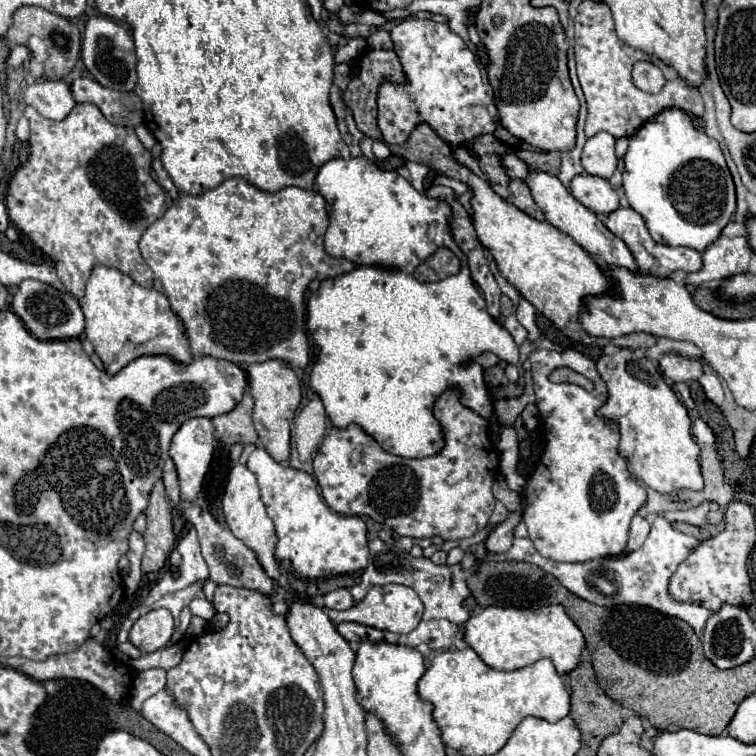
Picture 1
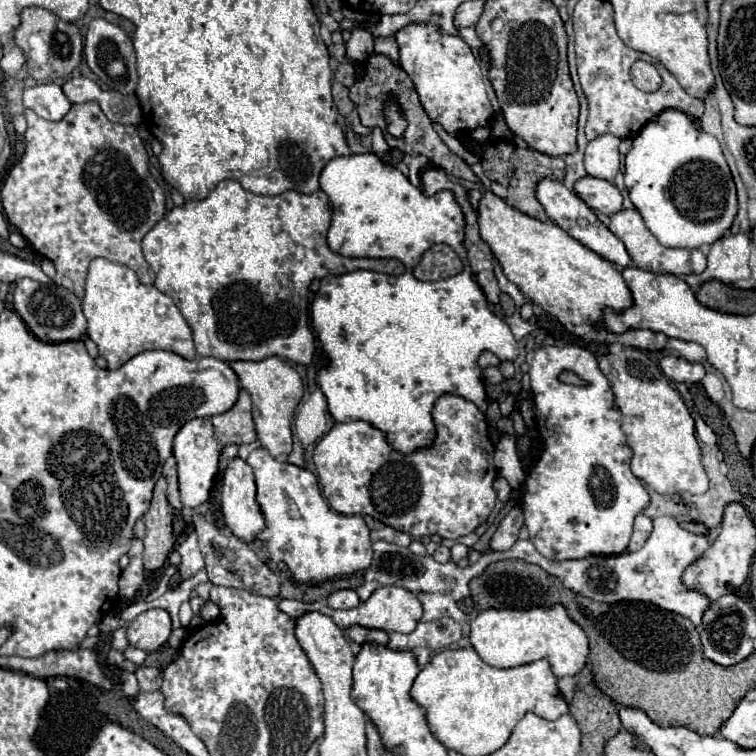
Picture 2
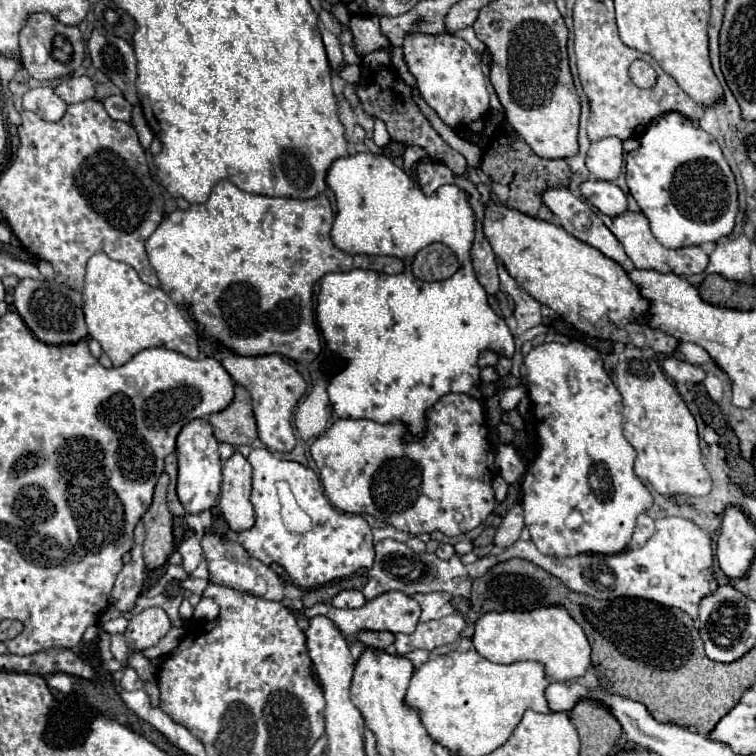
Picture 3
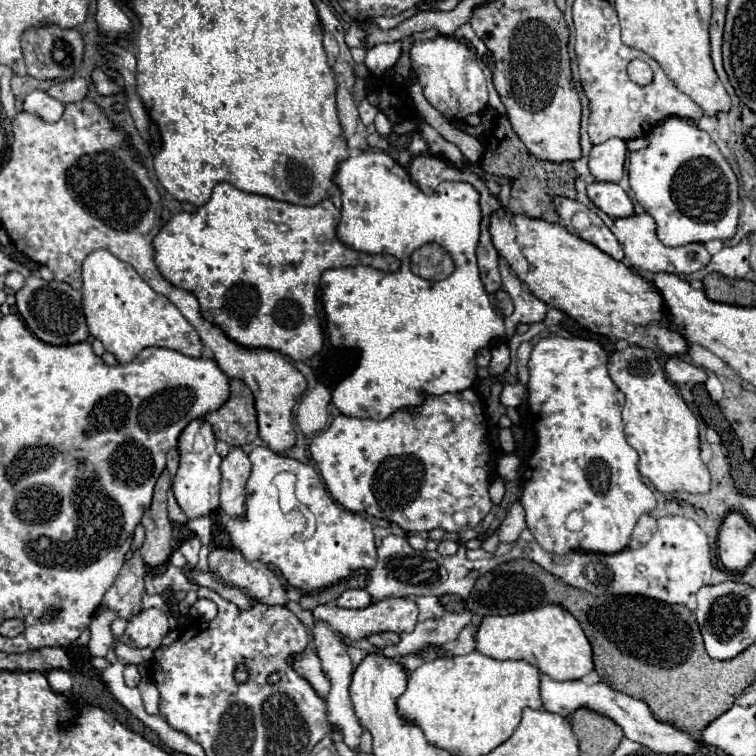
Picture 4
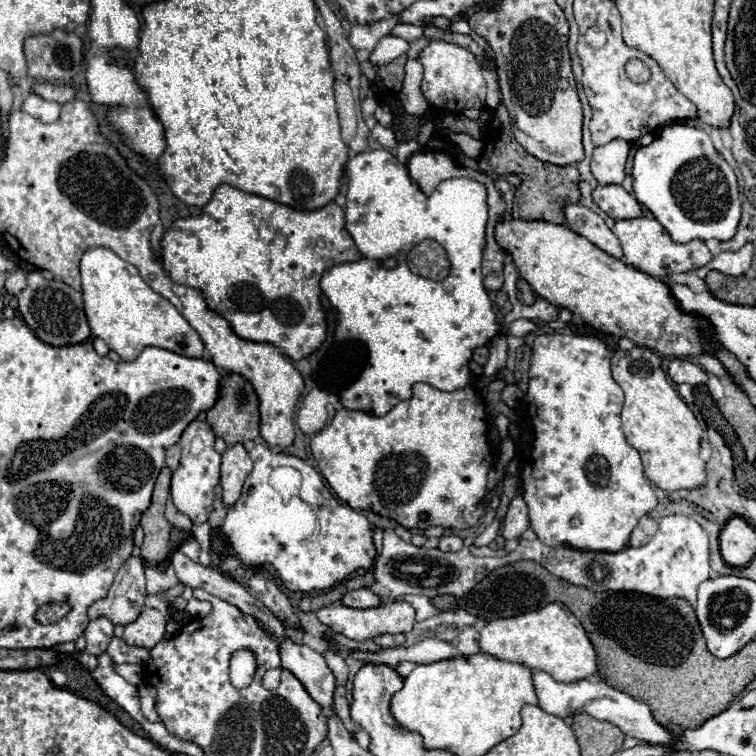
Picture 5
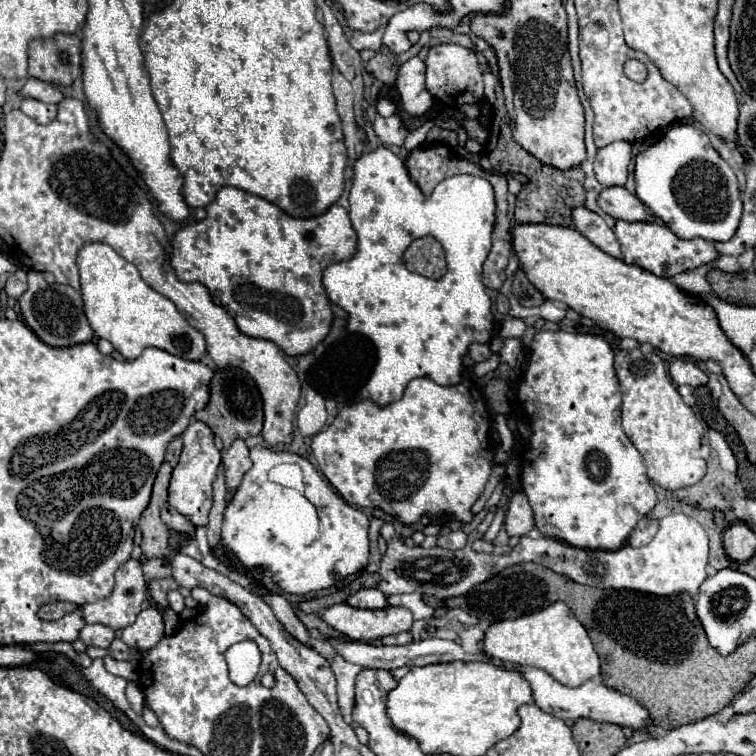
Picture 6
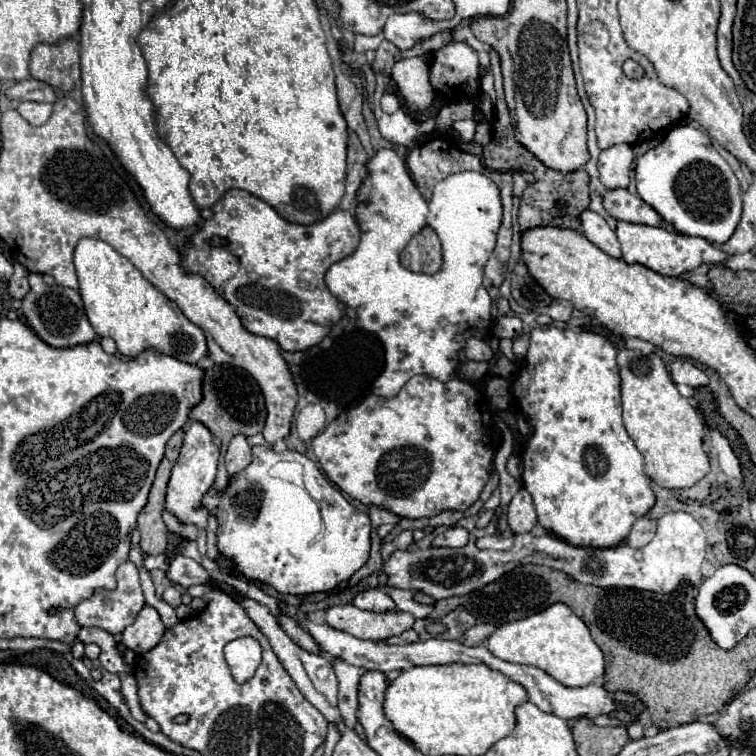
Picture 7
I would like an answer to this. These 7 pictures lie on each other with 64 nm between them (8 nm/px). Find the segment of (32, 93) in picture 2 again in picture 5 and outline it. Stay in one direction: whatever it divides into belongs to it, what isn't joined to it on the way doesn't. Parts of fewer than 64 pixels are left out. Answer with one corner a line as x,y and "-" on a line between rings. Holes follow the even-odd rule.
30,94
26,100
24,100
24,112
38,118
40,122
56,122
58,116
60,116
60,104
58,102
48,102
44,100
42,96
38,94

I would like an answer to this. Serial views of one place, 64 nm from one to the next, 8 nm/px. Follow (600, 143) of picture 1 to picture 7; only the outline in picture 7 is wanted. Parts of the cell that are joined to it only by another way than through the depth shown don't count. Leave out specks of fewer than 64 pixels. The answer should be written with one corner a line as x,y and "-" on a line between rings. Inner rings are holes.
616,144
600,152
598,172
600,182
606,188
626,188
630,182
630,166
634,160
634,152
628,144

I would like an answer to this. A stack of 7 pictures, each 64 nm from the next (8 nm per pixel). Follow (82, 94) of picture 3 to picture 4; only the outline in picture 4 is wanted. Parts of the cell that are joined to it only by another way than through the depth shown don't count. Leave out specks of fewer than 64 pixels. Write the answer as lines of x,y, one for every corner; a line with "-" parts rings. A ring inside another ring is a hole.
70,78
70,80
58,82
58,84
48,88
48,94
54,96
56,100
60,100
62,104
80,102
88,94
88,80
84,80
84,78

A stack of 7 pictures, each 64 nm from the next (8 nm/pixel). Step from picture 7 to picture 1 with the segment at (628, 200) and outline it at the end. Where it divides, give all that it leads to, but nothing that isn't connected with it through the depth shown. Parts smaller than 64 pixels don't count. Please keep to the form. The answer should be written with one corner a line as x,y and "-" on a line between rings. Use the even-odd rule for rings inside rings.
578,174
572,178
568,190
580,204
584,204
594,214
610,214
618,208
616,190
600,176

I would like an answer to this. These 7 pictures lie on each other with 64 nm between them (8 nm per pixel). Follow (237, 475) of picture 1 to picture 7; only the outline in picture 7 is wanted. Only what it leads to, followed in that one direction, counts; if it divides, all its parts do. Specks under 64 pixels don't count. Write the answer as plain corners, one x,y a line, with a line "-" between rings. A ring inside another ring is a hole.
234,436
230,446
228,446
228,452
226,452
226,470
228,470
228,476
234,478
240,470
244,470
250,462
252,462
252,454
250,454
250,446
246,442
244,436

